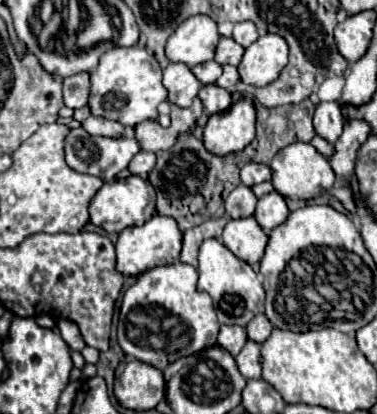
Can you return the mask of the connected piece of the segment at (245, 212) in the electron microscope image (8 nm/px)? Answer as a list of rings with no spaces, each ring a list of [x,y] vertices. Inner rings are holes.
[[[239,184],[229,194],[229,198],[225,200],[225,210],[227,210],[227,214],[231,218],[247,218],[247,216],[253,216],[255,206],[257,206],[257,196],[253,194],[253,190],[249,186],[243,186],[243,184]]]

